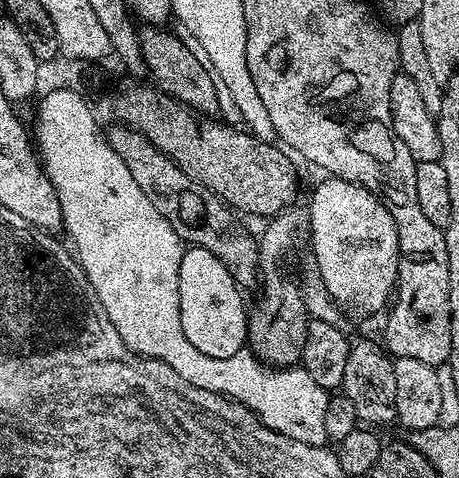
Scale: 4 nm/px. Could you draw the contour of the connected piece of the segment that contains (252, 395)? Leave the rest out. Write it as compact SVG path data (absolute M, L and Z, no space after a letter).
M53 86L50 89L37 108L35 148L46 176L57 191L62 225L75 244L74 253L78 265L92 293L94 290L102 306L102 313L115 326L120 340L139 356L165 362L189 385L211 390L241 403L256 413L269 429L305 445L323 446L327 442L324 413L330 395L328 389L319 386L303 366L272 368L262 363L248 347L240 348L228 358L212 358L200 353L187 340L182 332L178 290L184 241L180 240L171 224L136 185L123 158L111 150L108 139L97 129L97 120L88 102L73 88Z

